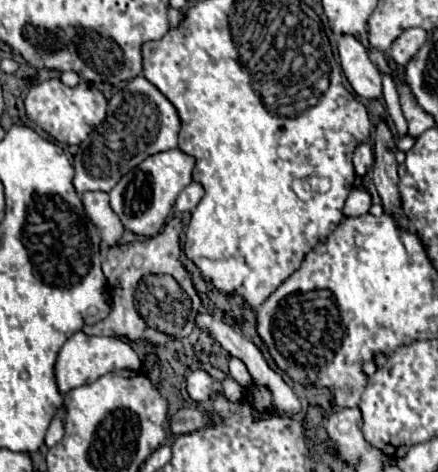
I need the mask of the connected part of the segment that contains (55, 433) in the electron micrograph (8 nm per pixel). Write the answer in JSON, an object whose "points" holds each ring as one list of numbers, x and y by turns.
{"points":[[57,410,57,414,53,416,47,436,45,436,45,446,53,448,53,444,57,444,57,440,61,440,61,436,65,434,65,428,61,428,61,410]]}

